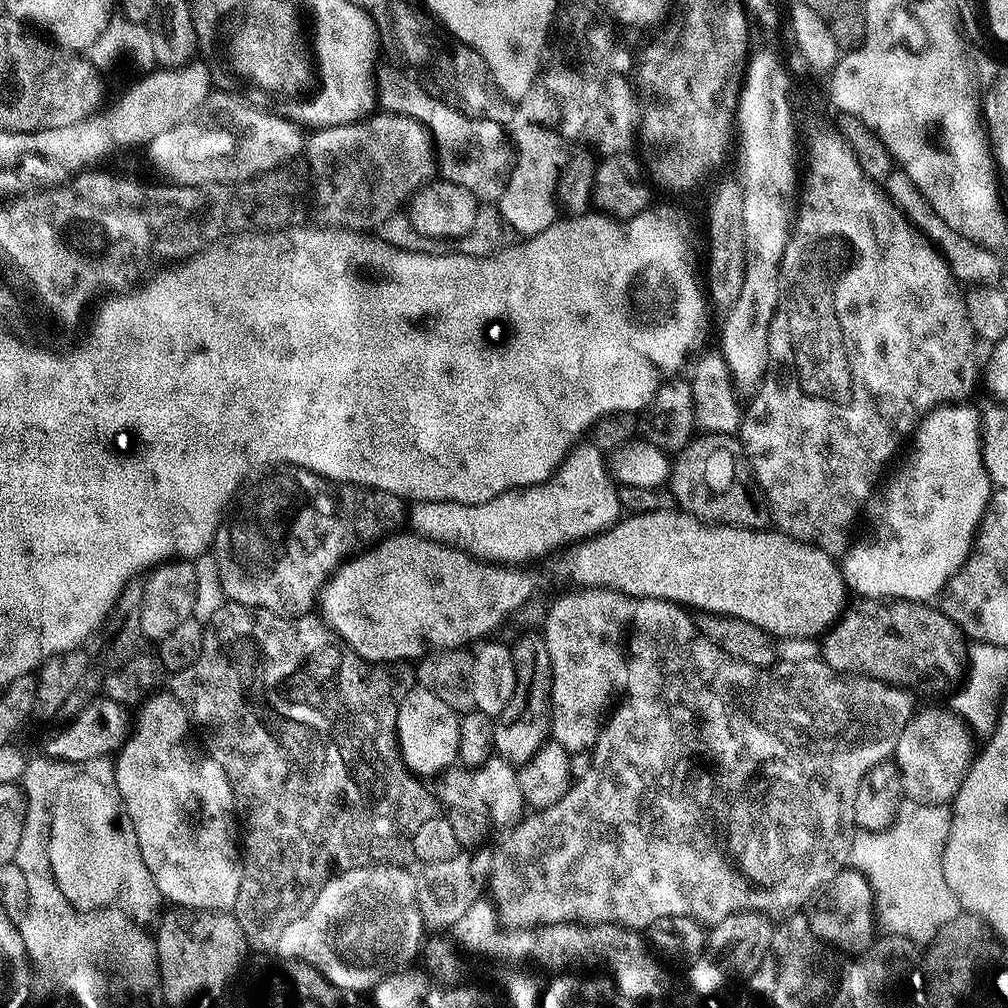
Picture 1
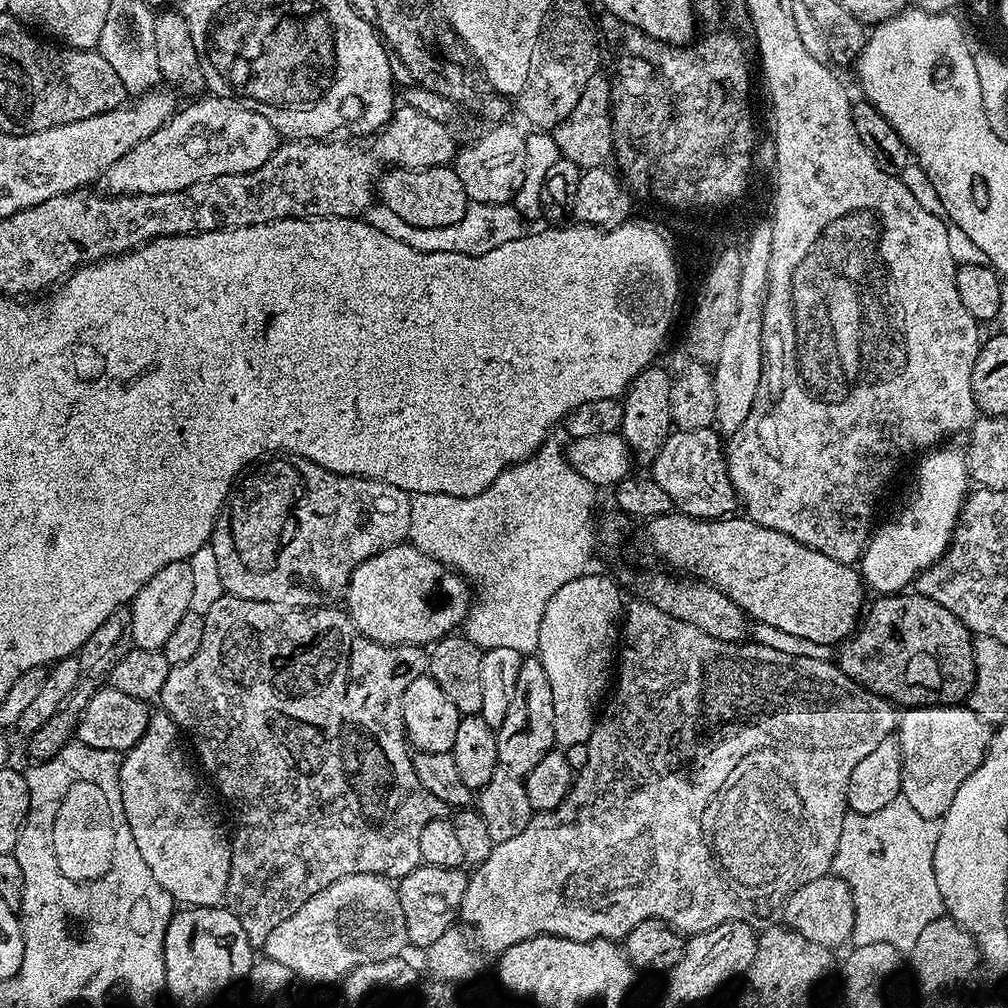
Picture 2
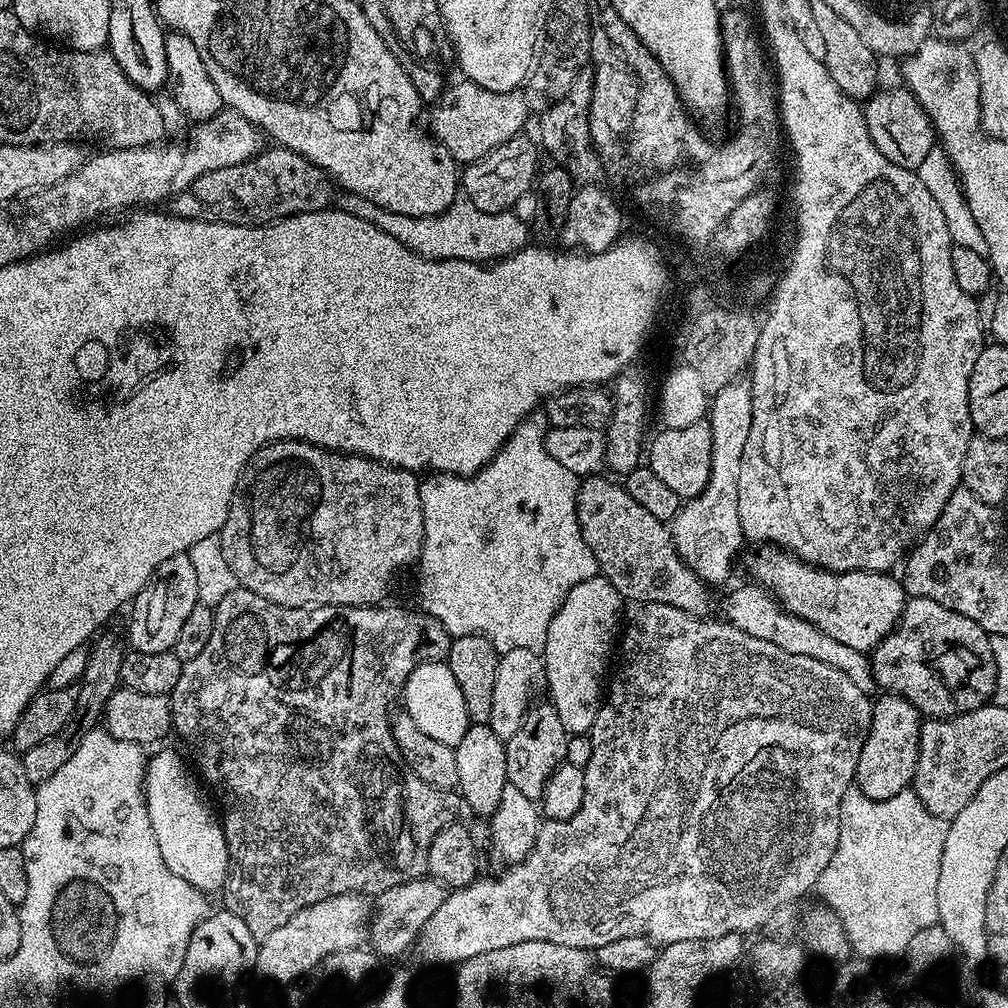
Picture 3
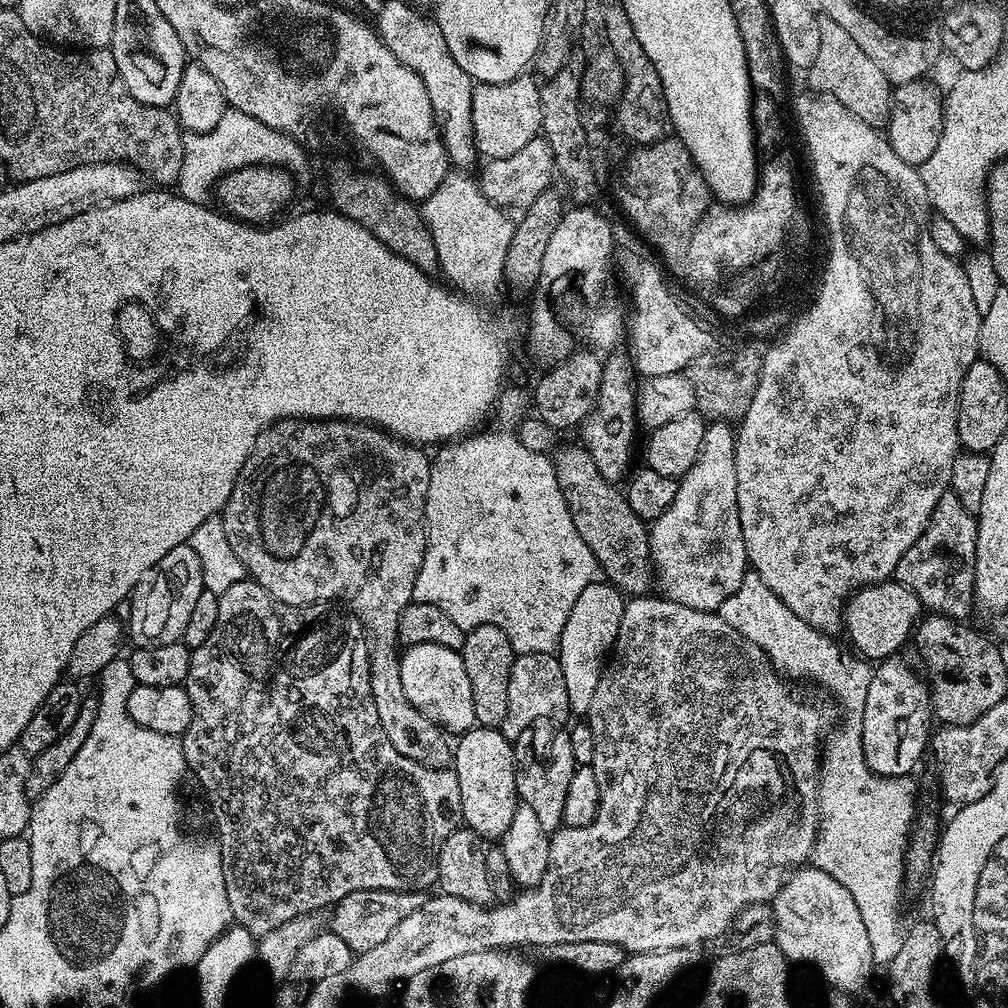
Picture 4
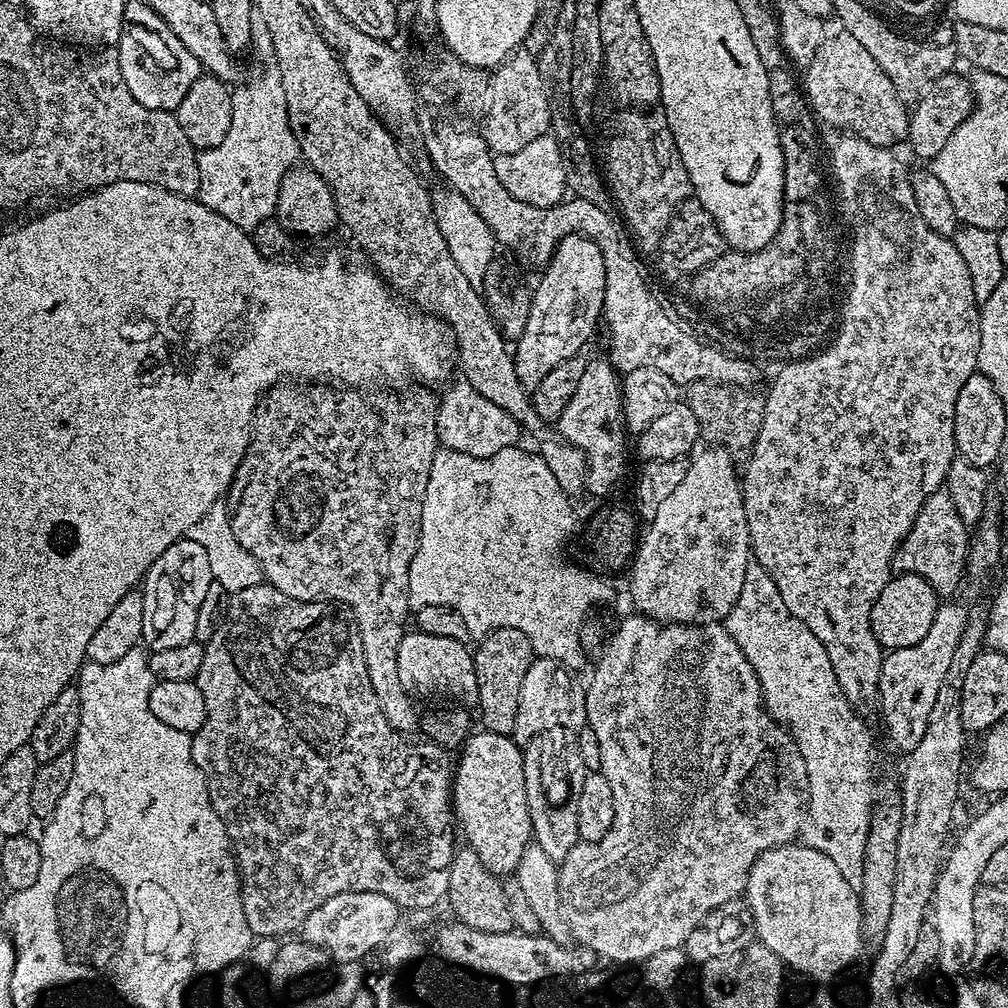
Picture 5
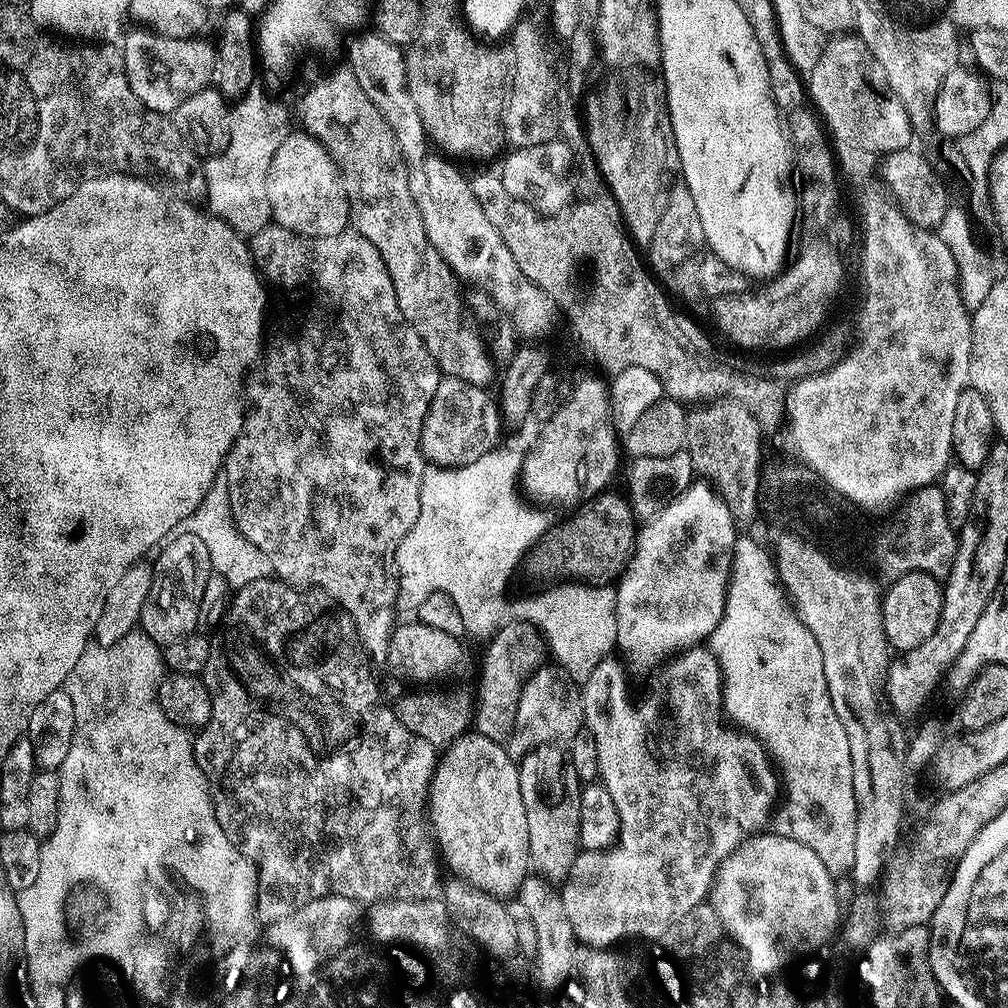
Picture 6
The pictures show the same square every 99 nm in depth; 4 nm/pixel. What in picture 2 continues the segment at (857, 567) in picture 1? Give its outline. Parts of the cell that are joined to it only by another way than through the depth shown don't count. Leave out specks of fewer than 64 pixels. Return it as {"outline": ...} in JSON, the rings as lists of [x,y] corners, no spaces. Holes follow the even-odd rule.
{"outline":[[[940,446],[929,451],[917,470],[916,476],[920,481],[916,484],[916,493],[908,504],[908,509],[897,520],[871,533],[864,555],[858,561],[858,571],[867,587],[876,591],[876,594],[900,594],[904,588],[913,583],[921,572],[925,572],[931,564],[936,563],[944,555],[948,543],[952,541],[952,531],[956,529],[956,521],[960,519],[960,508],[964,504],[964,497],[970,491],[968,467],[964,461],[964,452],[961,449]]]}

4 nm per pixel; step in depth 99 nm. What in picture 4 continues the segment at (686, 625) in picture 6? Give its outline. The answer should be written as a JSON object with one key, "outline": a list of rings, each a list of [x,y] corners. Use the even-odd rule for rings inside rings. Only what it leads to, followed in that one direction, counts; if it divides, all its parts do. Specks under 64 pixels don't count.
{"outline":[[[713,420],[705,427],[702,434],[702,446],[698,458],[694,462],[694,466],[690,466],[690,470],[686,475],[679,477],[678,494],[674,494],[674,502],[670,502],[670,508],[666,510],[666,514],[659,516],[657,520],[651,521],[650,531],[648,534],[649,550],[651,552],[651,564],[654,569],[654,580],[658,585],[659,591],[663,593],[667,599],[690,606],[694,610],[702,610],[703,612],[716,612],[722,602],[726,602],[726,598],[730,598],[730,594],[734,594],[738,590],[738,586],[742,586],[745,572],[749,571],[750,565],[748,555],[746,554],[746,546],[742,542],[742,522],[738,522],[738,478],[734,470],[734,458],[736,457],[736,437],[734,428],[731,423],[723,420]]]}

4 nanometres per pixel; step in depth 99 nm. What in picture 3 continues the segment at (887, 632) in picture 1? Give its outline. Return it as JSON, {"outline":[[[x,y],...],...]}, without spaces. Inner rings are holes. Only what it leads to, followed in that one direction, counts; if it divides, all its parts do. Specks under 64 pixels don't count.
{"outline":[[[930,598],[905,599],[894,630],[870,653],[875,687],[906,698],[924,718],[978,710],[992,700],[996,689],[996,667],[988,637],[978,622],[938,606]]]}

